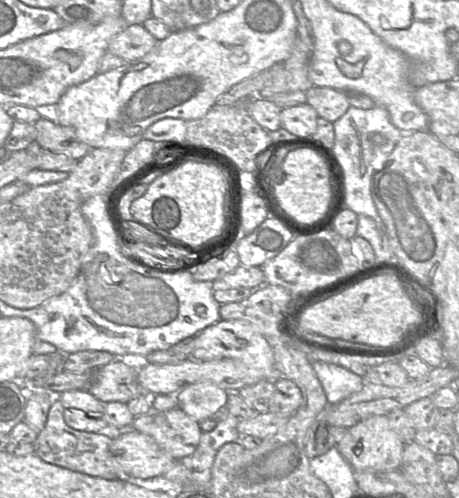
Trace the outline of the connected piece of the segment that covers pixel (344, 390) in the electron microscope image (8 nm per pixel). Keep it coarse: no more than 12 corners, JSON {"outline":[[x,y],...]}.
{"outline":[[335,364],[312,367],[329,404],[364,386],[363,377]]}

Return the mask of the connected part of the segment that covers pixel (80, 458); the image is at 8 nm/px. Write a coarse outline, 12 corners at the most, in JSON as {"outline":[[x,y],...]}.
{"outline":[[54,398],[33,442],[43,461],[107,480],[113,438],[79,431]]}

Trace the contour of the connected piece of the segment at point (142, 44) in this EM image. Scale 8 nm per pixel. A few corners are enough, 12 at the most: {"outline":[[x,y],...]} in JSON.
{"outline":[[142,24],[127,26],[108,52],[130,62],[158,40]]}

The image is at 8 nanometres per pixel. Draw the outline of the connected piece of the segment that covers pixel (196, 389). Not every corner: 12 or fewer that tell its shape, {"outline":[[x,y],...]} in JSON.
{"outline":[[212,382],[183,387],[178,407],[199,423],[229,394]]}

